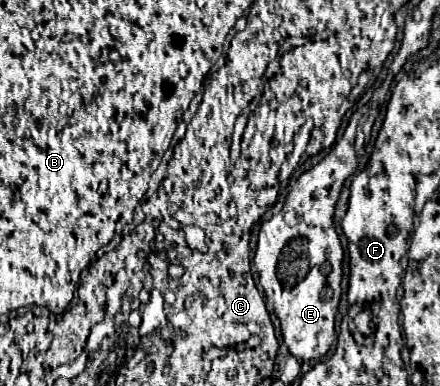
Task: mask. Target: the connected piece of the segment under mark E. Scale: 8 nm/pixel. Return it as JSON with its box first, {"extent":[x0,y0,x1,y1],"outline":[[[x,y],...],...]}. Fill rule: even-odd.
{"extent":[255,133,359,363],"outline":[[[349,133],[349,151],[333,151],[313,169],[303,173],[291,187],[283,209],[261,225],[255,267],[265,289],[267,301],[273,303],[281,321],[283,341],[291,355],[301,363],[323,357],[335,339],[335,313],[341,299],[343,247],[333,225],[333,211],[341,187],[357,169],[359,155]],[[297,237],[307,241],[295,241]]]}

